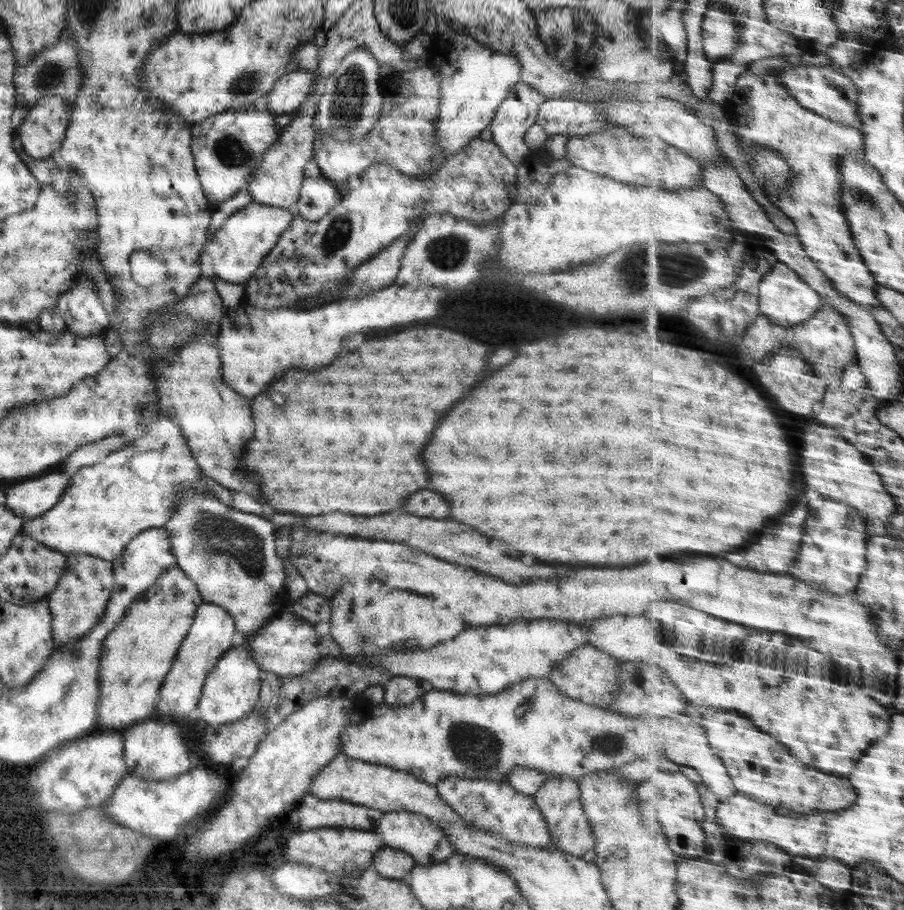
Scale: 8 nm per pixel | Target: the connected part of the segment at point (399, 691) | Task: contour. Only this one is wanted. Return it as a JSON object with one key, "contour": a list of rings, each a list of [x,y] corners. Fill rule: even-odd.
{"contour":[[[391,676],[383,683],[383,703],[391,707],[406,705],[431,688],[427,681],[415,677]]]}

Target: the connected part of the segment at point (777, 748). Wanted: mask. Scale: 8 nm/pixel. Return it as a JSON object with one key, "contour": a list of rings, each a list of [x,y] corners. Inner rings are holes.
{"contour":[[[711,712],[705,714],[705,728],[716,756],[721,756],[738,792],[763,804],[801,814],[844,811],[858,802],[859,795],[851,786],[849,777],[829,776],[817,768],[801,764],[801,760],[793,758],[781,742],[745,722],[739,712],[729,714],[735,716],[725,716],[725,712],[715,712],[715,716]]]}

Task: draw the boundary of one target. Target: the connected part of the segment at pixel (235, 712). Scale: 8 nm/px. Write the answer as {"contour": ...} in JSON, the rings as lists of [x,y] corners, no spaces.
{"contour":[[[243,646],[229,647],[223,652],[213,668],[205,675],[200,690],[201,696],[196,707],[200,710],[201,720],[208,726],[225,725],[248,715],[259,702],[259,671],[260,668]]]}

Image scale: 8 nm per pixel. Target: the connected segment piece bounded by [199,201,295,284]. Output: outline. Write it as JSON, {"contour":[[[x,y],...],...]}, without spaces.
{"contour":[[[249,202],[247,206],[230,214],[223,224],[205,241],[205,248],[199,255],[200,276],[207,279],[219,277],[231,284],[243,284],[254,275],[259,263],[277,244],[279,235],[290,225],[291,215],[285,208],[277,208]]]}

